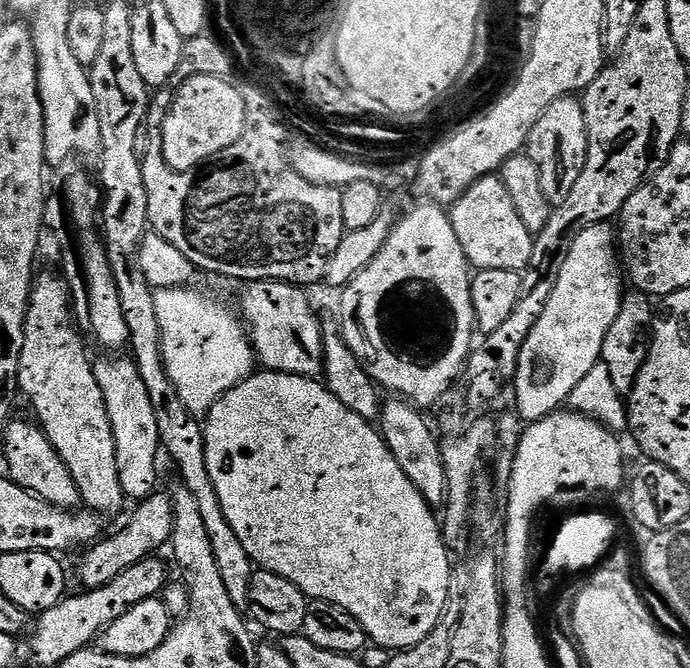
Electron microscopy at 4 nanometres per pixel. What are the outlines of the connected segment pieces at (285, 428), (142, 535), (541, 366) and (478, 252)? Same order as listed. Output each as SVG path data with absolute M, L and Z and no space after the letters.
M257 371L247 376L238 386L234 386L203 417L204 442L206 444L206 470L210 470L210 482L214 482L214 490L218 490L218 502L222 502L222 512L226 514L226 522L234 529L242 541L246 554L250 554L253 565L257 569L273 572L286 582L294 582L298 590L302 590L309 601L325 600L342 606L342 610L350 610L354 618L366 630L369 641L377 648L403 650L418 646L440 620L445 619L446 609L450 603L448 595L452 592L452 560L450 549L444 543L441 521L436 520L433 505L428 504L419 490L402 474L402 466L390 454L384 437L380 435L373 421L362 418L350 410L350 406L342 406L338 398L328 389L327 383L310 376L295 376L289 372Z
M156 490L151 496L135 505L136 513L128 520L128 528L121 530L117 536L105 535L83 553L80 560L81 589L101 588L106 586L122 570L137 564L139 560L149 559L160 547L167 545L172 539L174 530L174 514L172 513L172 497L167 491Z
M608 222L595 224L578 233L570 246L570 254L566 254L566 263L562 265L562 270L558 274L558 286L554 286L554 294L550 294L550 302L546 302L546 310L542 310L542 318L538 318L538 326L534 326L534 330L530 330L530 338L526 338L526 346L522 346L522 354L518 358L518 370L514 381L514 393L516 392L516 407L514 408L521 421L540 420L543 416L548 416L561 406L567 405L568 395L574 390L574 386L578 386L578 382L582 382L582 378L586 378L586 374L590 374L590 370L594 370L594 366L600 363L602 342L606 338L606 330L610 330L614 318L618 318L620 302L624 299L626 291L625 285L620 285L620 276L622 280L622 264L618 259L618 236L613 225Z
M499 175L484 176L478 182L474 182L464 193L451 205L450 215L454 234L458 234L458 242L462 246L462 254L466 254L469 265L476 270L514 270L523 273L530 262L532 253L532 241L534 234L526 230L522 217L518 215L518 209L510 198L504 183L500 181Z

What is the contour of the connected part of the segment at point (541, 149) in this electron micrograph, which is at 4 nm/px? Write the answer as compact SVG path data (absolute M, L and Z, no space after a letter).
M575 95L558 98L558 102L550 102L546 110L534 122L528 135L526 155L538 166L538 182L542 186L542 194L553 204L561 204L574 190L574 182L578 182L578 174L586 166L586 150L588 135L586 134L586 114L584 105Z

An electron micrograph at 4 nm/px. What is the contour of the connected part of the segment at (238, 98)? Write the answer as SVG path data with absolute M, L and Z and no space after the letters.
M193 75L187 77L172 104L169 103L163 120L163 158L176 172L191 172L211 161L222 150L237 142L245 124L245 102L242 90L230 84L225 77L214 75Z

